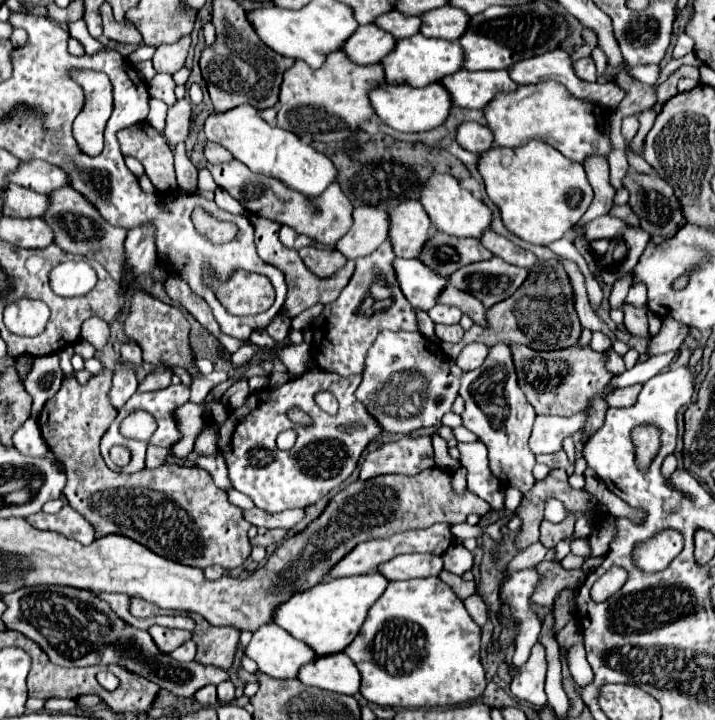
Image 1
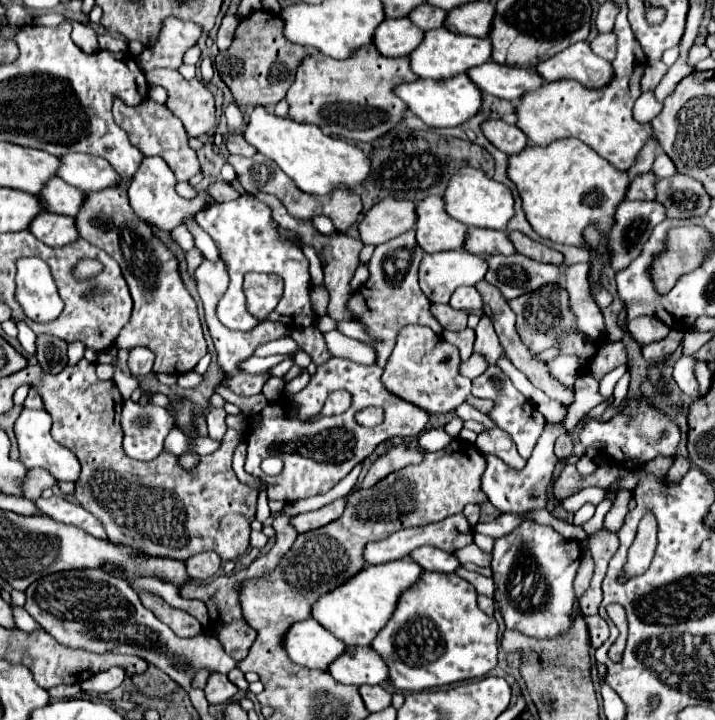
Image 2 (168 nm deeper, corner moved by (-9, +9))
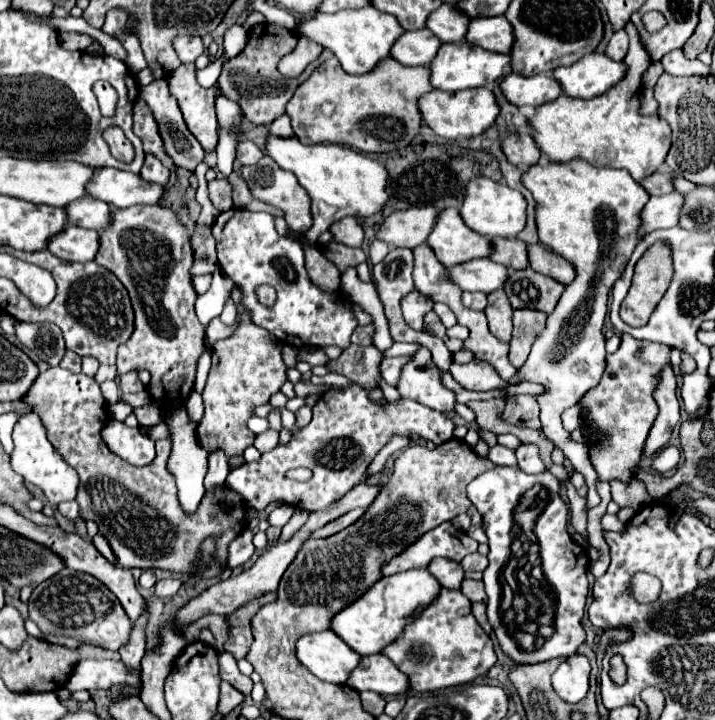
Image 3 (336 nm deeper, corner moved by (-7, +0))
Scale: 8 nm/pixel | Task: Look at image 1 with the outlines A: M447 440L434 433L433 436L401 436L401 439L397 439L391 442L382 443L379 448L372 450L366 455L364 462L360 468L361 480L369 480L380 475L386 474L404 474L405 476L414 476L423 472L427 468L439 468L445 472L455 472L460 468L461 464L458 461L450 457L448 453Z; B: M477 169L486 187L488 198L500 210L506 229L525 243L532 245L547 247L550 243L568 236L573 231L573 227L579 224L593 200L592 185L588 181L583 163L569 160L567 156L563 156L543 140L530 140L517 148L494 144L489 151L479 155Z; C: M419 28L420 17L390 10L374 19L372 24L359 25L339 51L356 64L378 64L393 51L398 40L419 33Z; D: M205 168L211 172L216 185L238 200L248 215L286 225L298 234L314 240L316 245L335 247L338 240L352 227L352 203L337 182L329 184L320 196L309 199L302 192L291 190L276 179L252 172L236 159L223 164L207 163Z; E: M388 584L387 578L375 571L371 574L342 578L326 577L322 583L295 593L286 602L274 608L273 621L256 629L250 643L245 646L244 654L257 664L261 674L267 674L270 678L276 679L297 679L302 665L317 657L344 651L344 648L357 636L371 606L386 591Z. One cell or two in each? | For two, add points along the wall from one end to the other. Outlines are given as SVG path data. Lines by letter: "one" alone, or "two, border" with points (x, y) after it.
A: two, border (431, 436), (433, 451), (435, 466)
B: one
C: two, border (372, 23), (387, 31), (396, 41)
D: one
E: two, border (273, 620), (293, 637), (308, 644), (317, 656)

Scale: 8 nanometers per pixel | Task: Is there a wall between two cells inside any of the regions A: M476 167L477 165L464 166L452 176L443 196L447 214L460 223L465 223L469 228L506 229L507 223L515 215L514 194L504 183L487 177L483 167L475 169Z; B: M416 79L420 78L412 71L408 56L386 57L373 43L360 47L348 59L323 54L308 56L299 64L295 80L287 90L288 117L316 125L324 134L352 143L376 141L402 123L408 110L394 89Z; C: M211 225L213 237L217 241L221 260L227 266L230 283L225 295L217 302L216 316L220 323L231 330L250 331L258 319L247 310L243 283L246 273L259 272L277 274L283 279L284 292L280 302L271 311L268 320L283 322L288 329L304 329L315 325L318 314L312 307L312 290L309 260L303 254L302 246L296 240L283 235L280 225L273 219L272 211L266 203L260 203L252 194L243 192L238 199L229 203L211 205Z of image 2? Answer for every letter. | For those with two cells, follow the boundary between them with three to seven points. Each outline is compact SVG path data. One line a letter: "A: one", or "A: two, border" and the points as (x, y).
A: one
B: one
C: one

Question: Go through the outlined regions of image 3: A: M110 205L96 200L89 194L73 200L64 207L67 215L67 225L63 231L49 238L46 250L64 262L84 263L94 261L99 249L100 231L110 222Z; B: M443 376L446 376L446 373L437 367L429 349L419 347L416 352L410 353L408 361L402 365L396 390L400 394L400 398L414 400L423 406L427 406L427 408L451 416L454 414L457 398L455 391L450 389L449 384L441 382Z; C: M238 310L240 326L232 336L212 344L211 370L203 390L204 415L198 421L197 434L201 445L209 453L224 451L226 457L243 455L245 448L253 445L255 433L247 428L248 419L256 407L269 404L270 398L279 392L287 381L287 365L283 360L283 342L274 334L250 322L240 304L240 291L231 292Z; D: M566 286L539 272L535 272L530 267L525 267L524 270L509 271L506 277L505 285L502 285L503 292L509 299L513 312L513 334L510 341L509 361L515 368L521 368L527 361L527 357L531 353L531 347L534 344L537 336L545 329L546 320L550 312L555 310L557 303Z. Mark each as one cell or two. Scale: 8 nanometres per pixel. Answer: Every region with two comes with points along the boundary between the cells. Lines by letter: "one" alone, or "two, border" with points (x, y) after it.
A: two, border (68, 225), (79, 225), (99, 231)
B: one
C: one
D: two, border (514, 309), (530, 307), (540, 309), (547, 315)

